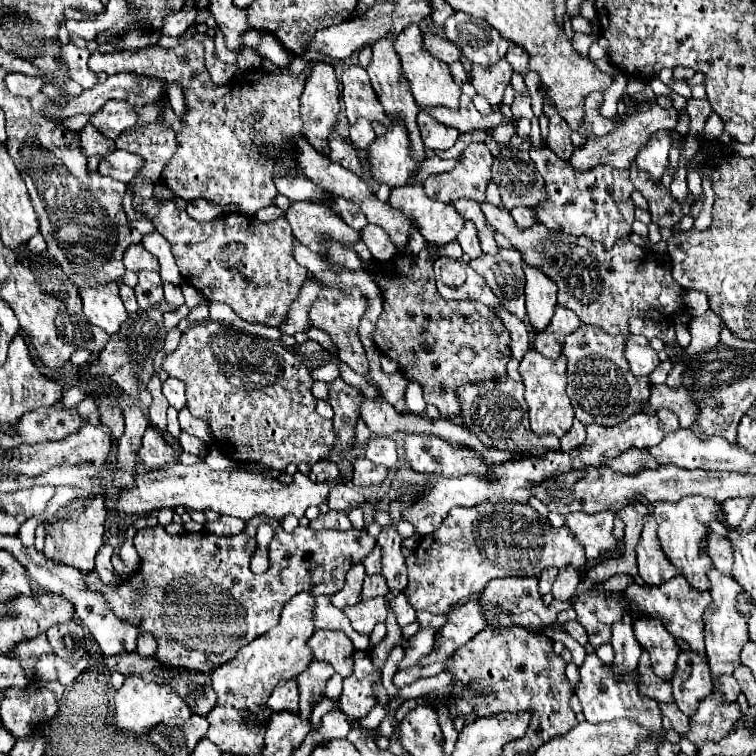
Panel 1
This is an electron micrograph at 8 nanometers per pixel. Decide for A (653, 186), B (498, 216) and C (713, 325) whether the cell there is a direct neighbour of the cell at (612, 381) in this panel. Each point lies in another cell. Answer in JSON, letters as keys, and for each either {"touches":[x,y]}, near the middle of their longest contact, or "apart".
{"A":"apart","B":{"touches":[603,329]},"C":"apart"}

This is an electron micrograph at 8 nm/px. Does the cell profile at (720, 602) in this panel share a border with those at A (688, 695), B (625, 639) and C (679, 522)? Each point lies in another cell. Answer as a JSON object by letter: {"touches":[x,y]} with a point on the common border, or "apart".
{"A":{"touches":[709,667]},"B":"apart","C":{"touches":[708,578]}}

